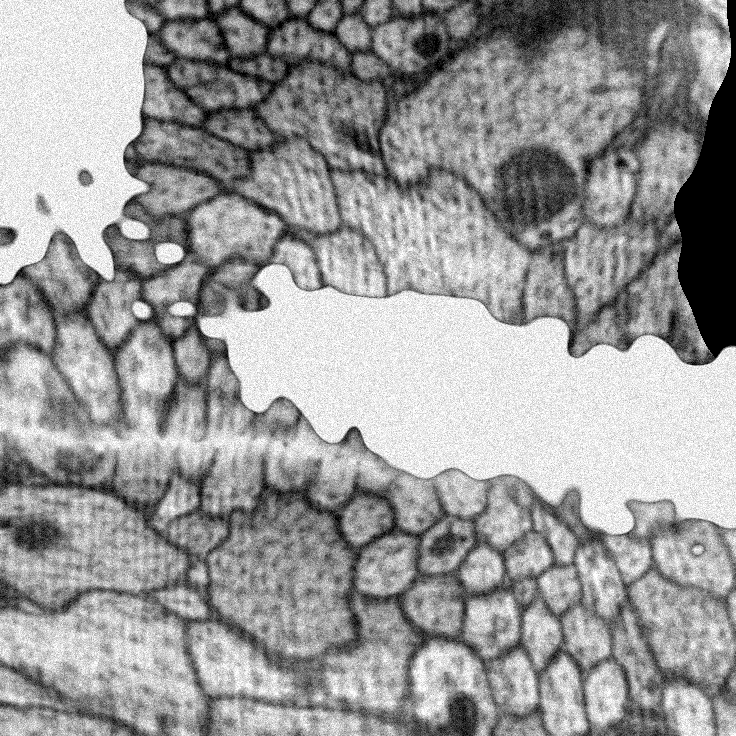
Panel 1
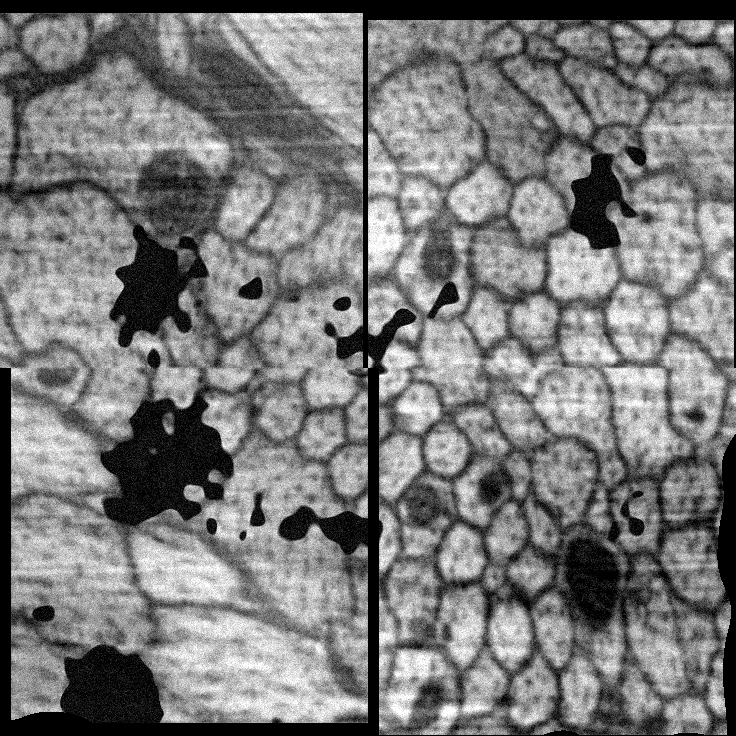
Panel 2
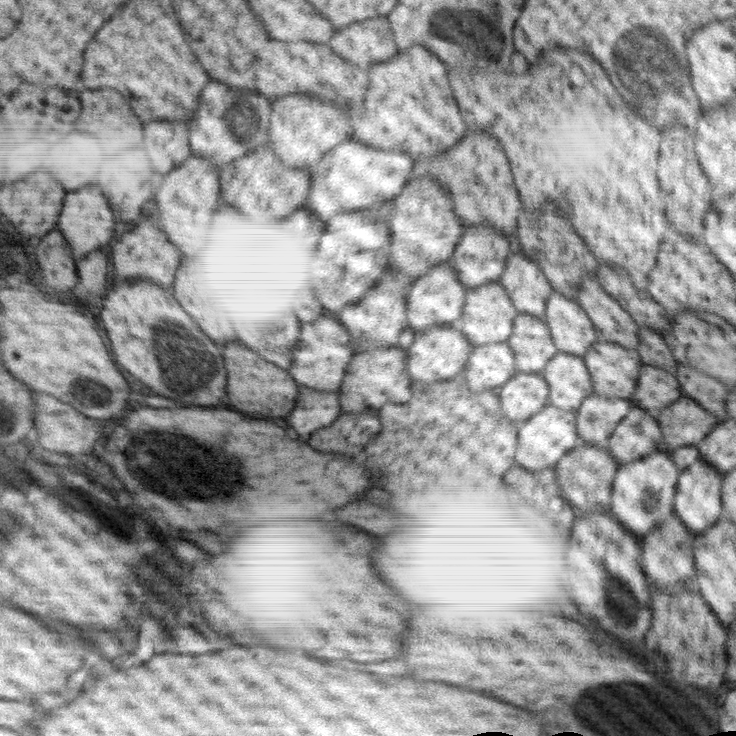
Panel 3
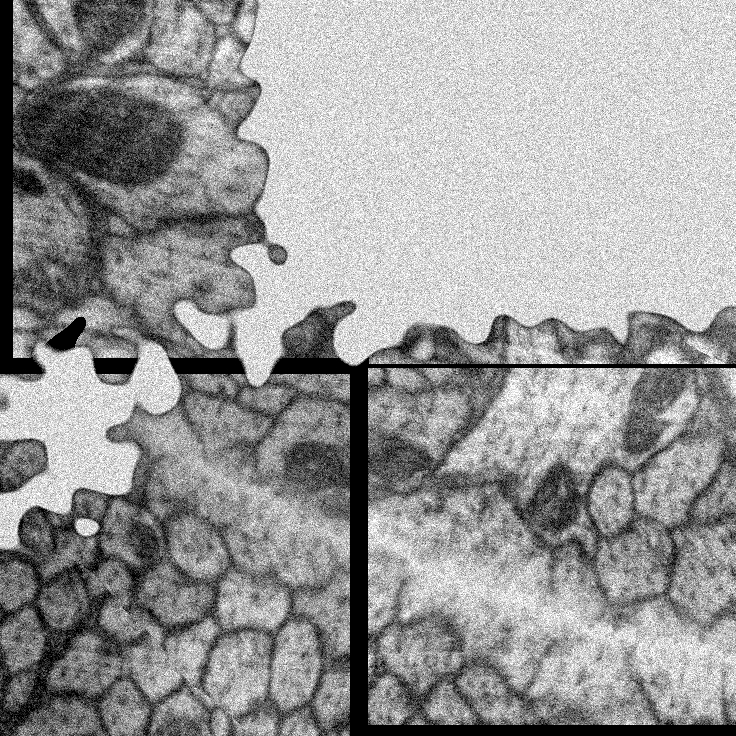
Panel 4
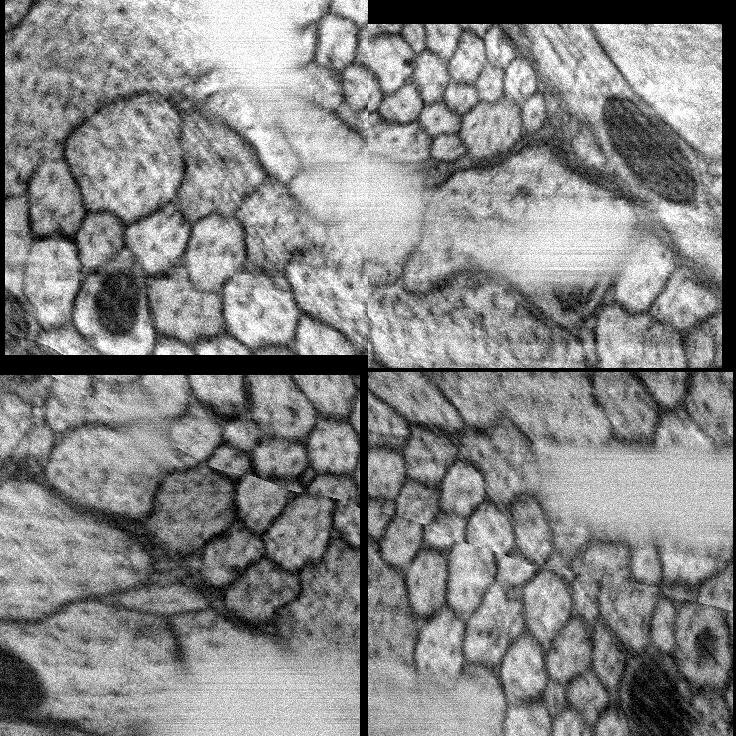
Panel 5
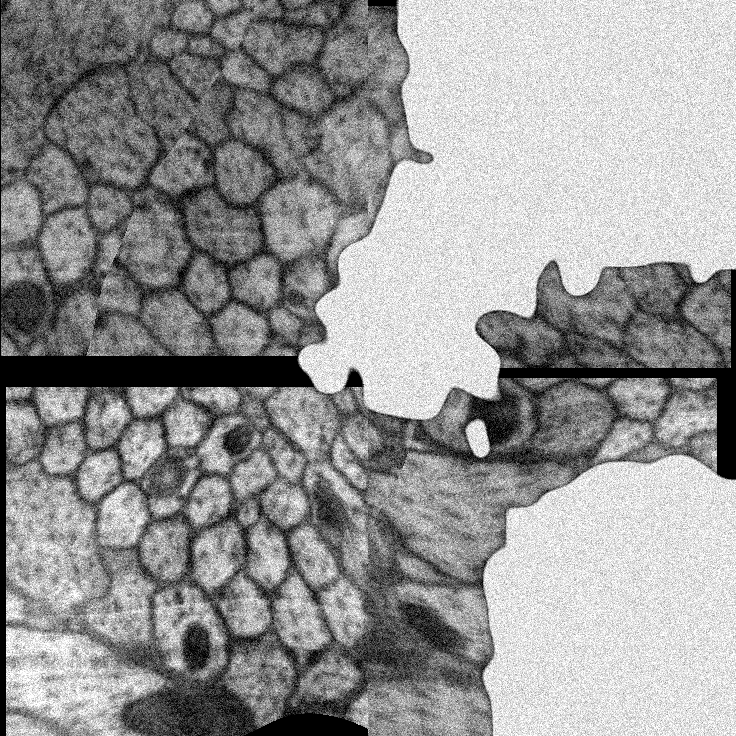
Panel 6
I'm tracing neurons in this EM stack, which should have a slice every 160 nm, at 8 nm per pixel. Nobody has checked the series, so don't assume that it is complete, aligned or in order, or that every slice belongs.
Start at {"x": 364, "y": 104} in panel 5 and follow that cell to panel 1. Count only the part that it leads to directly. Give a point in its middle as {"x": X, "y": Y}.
{"x": 247, "y": 37}

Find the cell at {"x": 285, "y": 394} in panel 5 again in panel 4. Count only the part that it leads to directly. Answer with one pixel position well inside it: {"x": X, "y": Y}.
{"x": 239, "y": 679}

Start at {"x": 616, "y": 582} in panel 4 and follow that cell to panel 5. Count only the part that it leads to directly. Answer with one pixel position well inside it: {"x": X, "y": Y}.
{"x": 649, "y": 361}

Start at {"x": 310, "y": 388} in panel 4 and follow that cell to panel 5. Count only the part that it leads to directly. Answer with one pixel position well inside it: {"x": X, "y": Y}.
{"x": 409, "y": 146}

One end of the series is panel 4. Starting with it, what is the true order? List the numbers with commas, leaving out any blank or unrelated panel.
4, 3, 1, 6, 2, 5

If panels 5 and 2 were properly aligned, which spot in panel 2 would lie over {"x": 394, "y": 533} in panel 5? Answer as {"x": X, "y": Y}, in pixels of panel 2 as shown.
{"x": 304, "y": 442}

